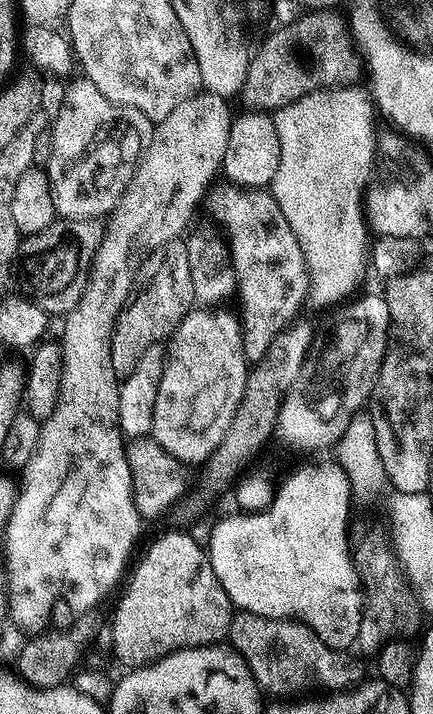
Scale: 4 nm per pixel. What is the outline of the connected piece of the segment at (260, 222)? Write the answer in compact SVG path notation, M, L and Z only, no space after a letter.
M235 186L223 187L220 189L217 187L211 193L210 201L212 200L213 212L222 220L220 224L226 231L226 239L232 251L238 296L244 299L244 312L242 311L244 353L249 365L255 366L270 350L270 342L274 342L278 333L301 315L300 307L303 306L304 300L306 304L310 296L308 267L302 254L302 246L294 230L290 230L290 222L286 222L286 214L282 214L271 191L243 190Z

